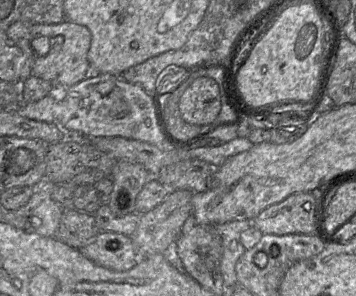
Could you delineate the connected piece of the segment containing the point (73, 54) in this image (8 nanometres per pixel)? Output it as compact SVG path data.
M64 20L56 24L33 24L30 27L30 42L35 37L44 36L50 39L50 51L45 56L39 56L32 49L34 55L34 63L32 75L51 82L56 89L65 89L69 86L75 85L86 79L92 72L91 65L88 61L88 51L91 44L91 33L86 26Z

